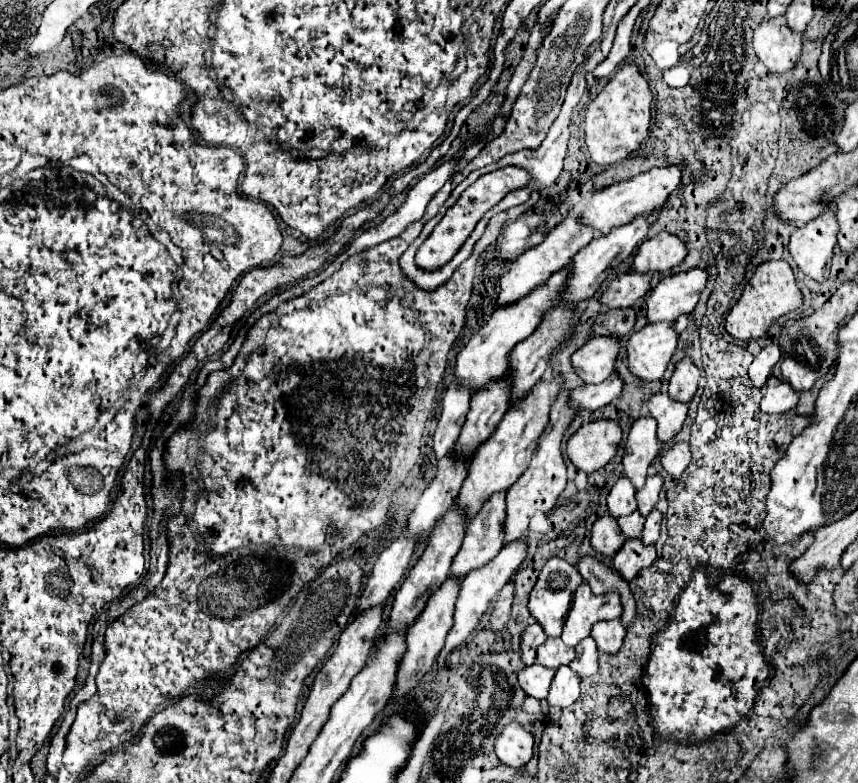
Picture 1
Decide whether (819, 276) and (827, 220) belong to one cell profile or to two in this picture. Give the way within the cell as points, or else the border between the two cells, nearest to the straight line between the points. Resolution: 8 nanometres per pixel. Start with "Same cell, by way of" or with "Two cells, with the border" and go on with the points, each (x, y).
Same cell, by way of (818, 272), (824, 241)

